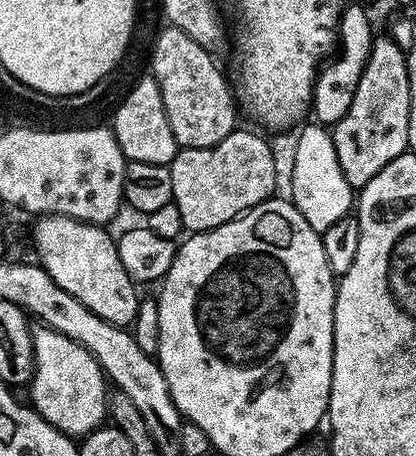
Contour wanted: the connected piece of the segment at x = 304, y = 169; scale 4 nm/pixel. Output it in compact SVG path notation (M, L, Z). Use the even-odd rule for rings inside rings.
M320 123L304 124L293 153L290 200L295 209L311 224L313 230L325 232L327 227L350 214L355 191L347 183L335 152L332 132Z

